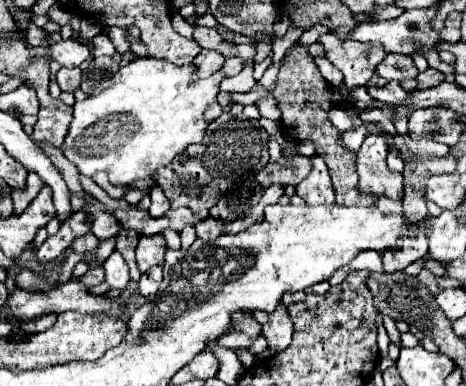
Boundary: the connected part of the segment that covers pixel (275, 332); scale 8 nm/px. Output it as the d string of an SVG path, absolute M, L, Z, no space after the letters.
M277 304L275 312L271 314L261 314L261 334L267 338L271 354L287 348L291 344L291 334L293 334L293 322L287 314L285 304Z

